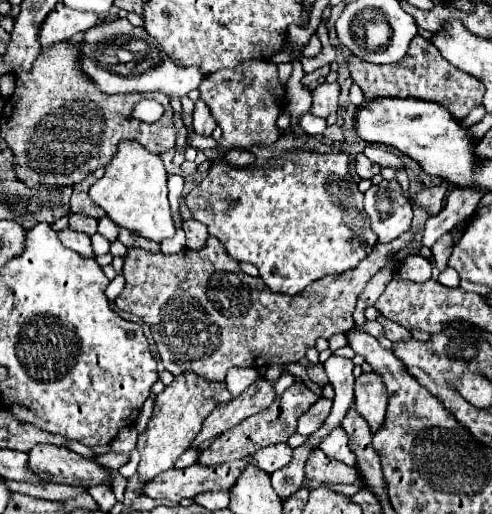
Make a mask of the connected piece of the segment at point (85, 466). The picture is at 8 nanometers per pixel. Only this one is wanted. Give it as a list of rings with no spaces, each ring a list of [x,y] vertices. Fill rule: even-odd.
[[[37,445],[29,453],[29,465],[33,471],[49,479],[51,483],[93,487],[97,483],[111,483],[109,473],[91,459],[73,453],[67,447]],[[85,481],[85,483],[79,483]]]

